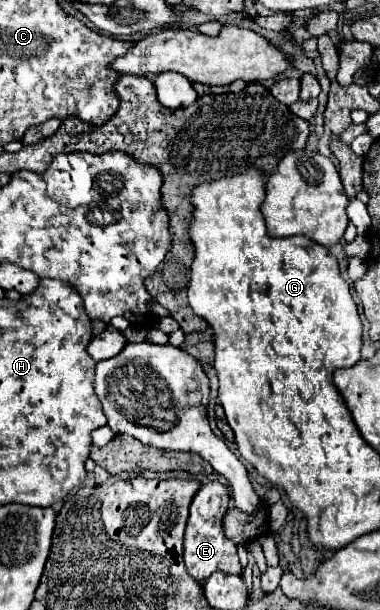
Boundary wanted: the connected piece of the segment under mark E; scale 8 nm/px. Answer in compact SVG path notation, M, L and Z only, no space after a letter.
M208 482L196 492L190 504L190 518L188 518L188 526L184 534L184 562L186 562L188 574L200 584L212 572L218 572L218 570L226 574L236 574L236 576L242 574L242 566L236 554L236 544L226 538L224 526L222 526L222 518L228 510L228 502L230 502L228 486L220 482Z

